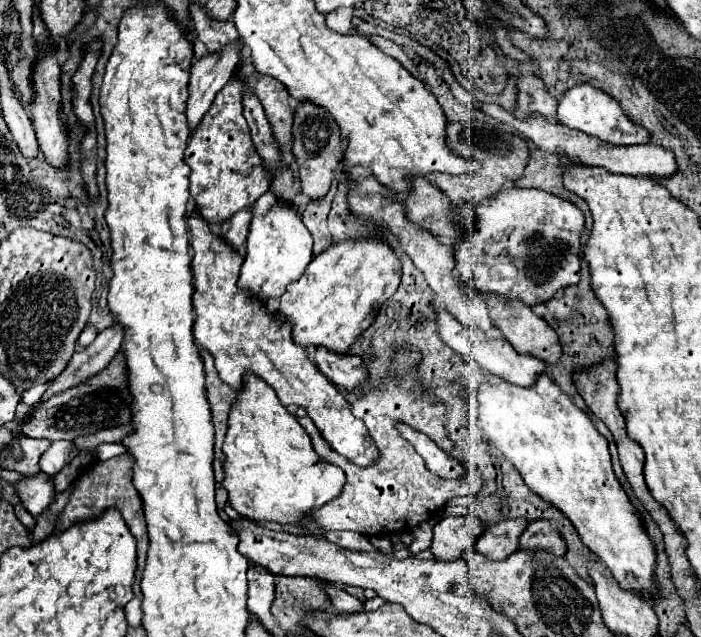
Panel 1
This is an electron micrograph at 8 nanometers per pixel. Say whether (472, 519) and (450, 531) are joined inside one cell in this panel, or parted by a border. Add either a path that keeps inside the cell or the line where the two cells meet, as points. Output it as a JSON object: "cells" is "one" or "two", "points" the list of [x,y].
{"cells":"one","points":[[458,543]]}

